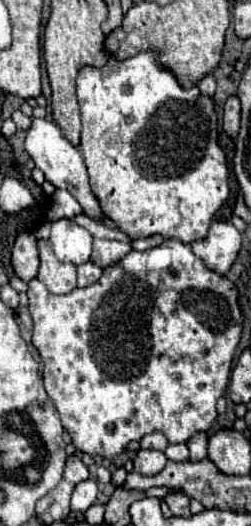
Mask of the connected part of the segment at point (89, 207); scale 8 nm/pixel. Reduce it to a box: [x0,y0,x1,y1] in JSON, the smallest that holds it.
[26,119,114,227]

